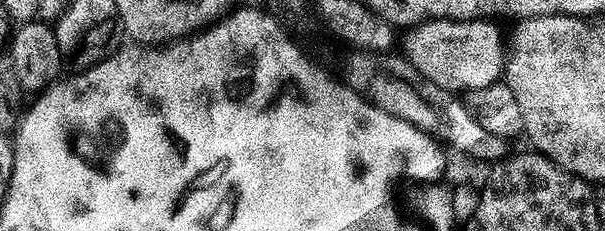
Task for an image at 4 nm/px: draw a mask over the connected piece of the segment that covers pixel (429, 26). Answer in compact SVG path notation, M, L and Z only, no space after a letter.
M493 19L484 20L426 20L421 25L415 25L405 33L406 54L409 63L428 82L436 82L442 87L457 94L480 90L482 87L492 86L503 79L507 70L508 44L502 41L502 32L497 28Z

